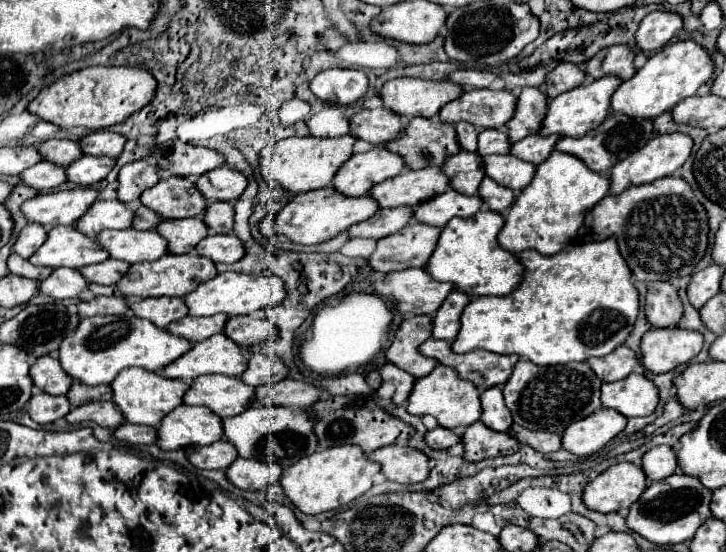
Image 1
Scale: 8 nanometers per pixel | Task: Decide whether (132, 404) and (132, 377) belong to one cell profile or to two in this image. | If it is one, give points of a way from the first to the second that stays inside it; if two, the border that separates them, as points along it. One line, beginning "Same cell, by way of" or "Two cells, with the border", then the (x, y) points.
Same cell, by way of (138, 391)

